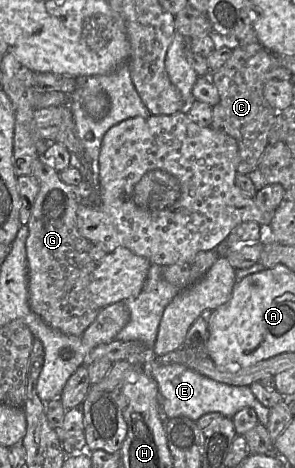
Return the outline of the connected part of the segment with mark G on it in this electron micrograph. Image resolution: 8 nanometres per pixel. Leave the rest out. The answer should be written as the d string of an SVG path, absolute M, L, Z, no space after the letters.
M43 153L33 162L32 175L38 181L39 191L27 224L26 256L29 306L49 326L66 334L81 336L101 310L93 302L89 288L93 271L99 262L92 260L89 253L91 242L79 233L77 227L77 208L81 204L81 200L76 195L76 187L61 180L59 172L47 163Z

